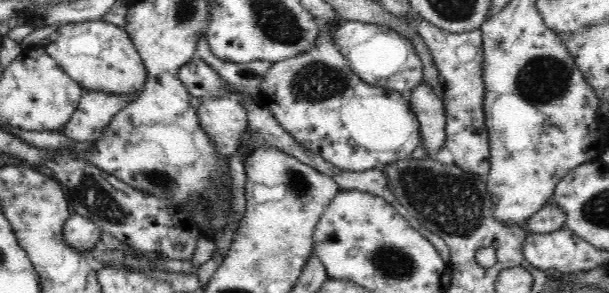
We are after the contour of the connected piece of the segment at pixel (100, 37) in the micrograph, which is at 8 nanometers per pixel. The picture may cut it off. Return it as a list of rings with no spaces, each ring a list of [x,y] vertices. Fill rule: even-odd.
[[[105,21],[68,23],[42,44],[42,48],[85,92],[100,91],[112,95],[140,93],[147,80],[147,70],[128,33]]]

